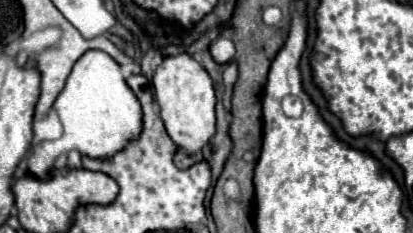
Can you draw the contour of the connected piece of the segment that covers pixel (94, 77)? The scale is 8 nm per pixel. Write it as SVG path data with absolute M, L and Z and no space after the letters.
M87 51L75 65L59 93L55 105L59 119L65 127L63 135L55 141L41 143L27 165L27 171L39 179L45 179L53 167L53 161L63 151L77 149L81 155L107 159L123 149L141 131L141 105L121 75L121 67L103 51Z

